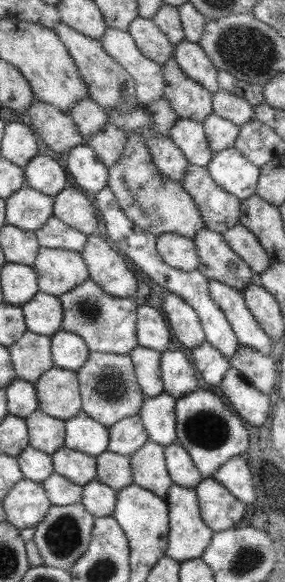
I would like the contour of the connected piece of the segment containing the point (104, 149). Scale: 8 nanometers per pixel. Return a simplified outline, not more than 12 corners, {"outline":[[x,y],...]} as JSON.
{"outline":[[109,121],[86,142],[107,167],[118,164],[129,135]]}

